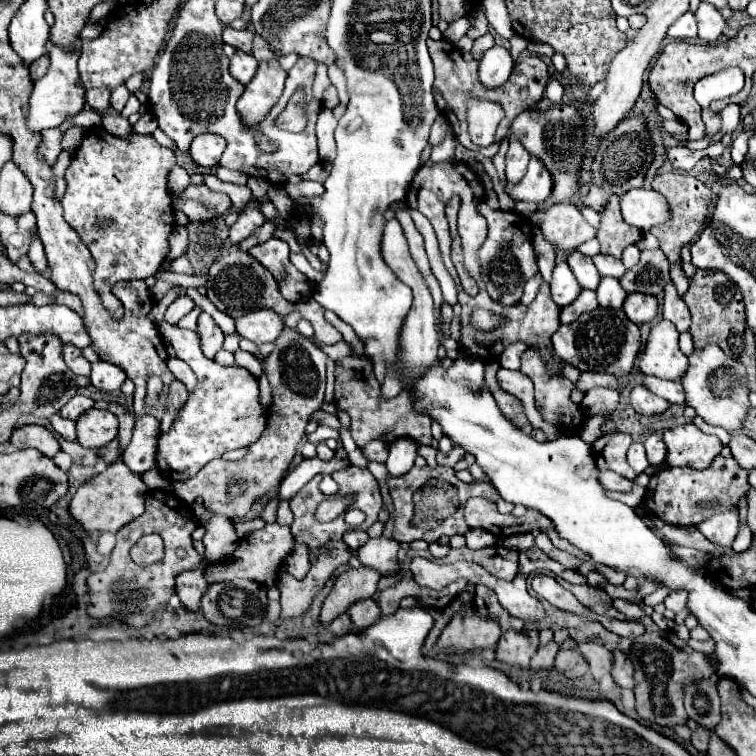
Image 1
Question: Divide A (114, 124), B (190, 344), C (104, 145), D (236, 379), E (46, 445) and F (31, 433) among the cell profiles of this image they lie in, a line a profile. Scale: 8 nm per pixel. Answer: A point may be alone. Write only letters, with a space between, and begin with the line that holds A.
A
B D
C
E F

